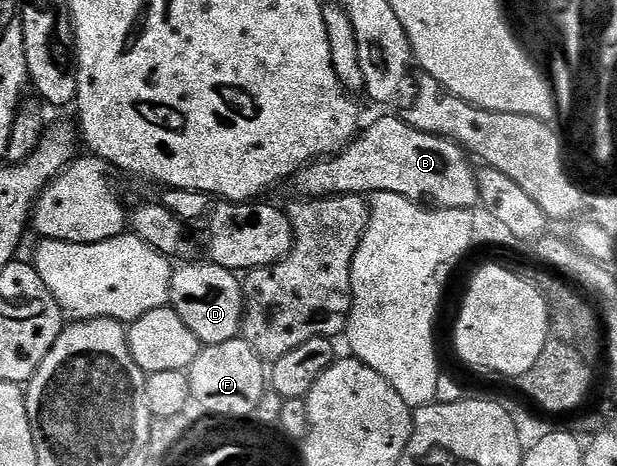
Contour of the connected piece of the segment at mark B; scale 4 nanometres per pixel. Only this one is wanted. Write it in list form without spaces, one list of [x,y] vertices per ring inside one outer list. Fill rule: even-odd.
[[[379,117],[366,129],[367,126],[339,153],[316,159],[304,169],[300,169],[297,174],[300,189],[298,192],[308,197],[333,197],[336,193],[356,195],[396,193],[407,197],[410,201],[417,201],[437,209],[471,211],[479,205],[479,184],[475,178],[477,169],[472,158],[460,145],[456,145],[448,137],[417,131],[414,124],[407,122],[406,125],[399,117]]]

